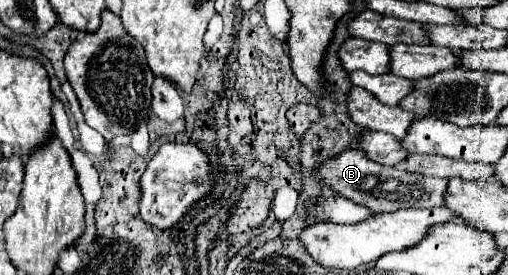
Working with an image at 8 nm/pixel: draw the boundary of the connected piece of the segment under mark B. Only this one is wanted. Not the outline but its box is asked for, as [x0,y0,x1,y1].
[316,151,448,213]

